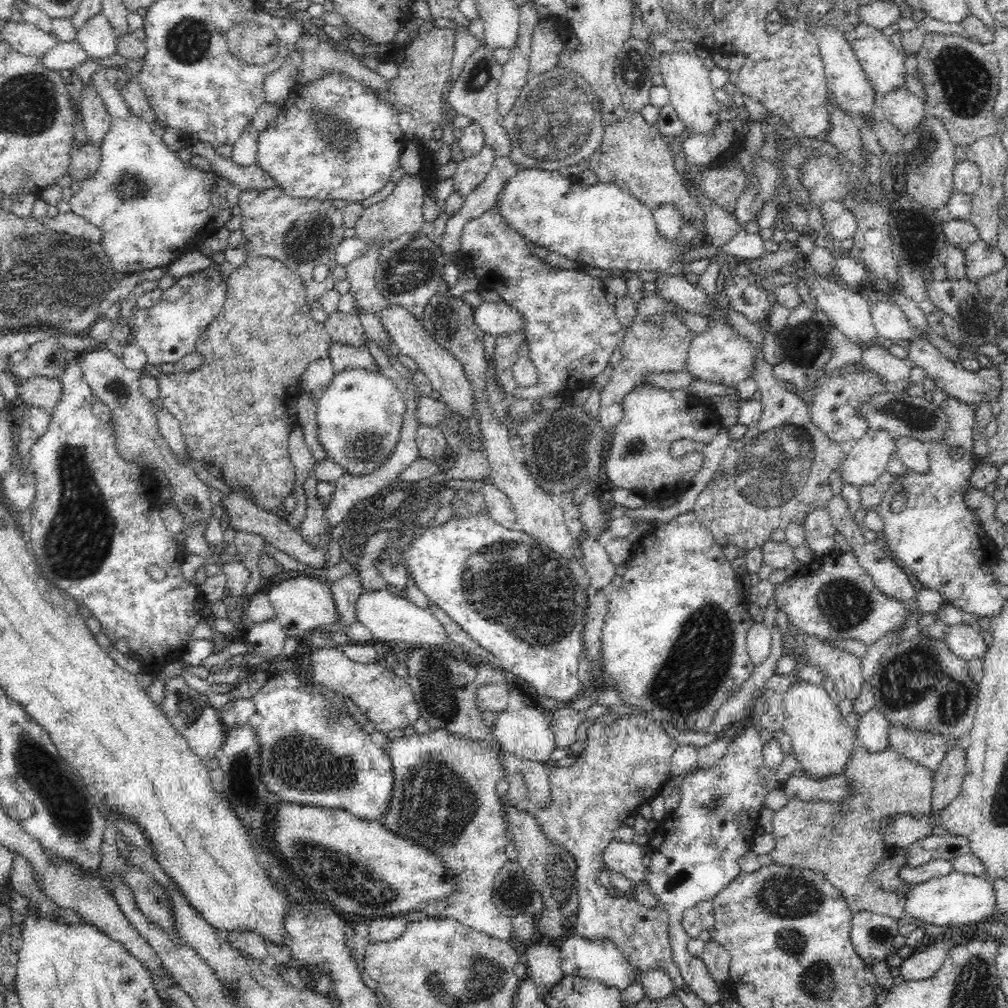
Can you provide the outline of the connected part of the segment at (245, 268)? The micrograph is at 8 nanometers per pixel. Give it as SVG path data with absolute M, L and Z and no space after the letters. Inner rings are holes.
M248 257L243 265L229 275L229 278L226 279L226 285L228 288L222 311L208 325L208 328L200 334L200 338L195 344L194 350L202 354L204 363L194 372L178 372L178 374L155 377L159 383L159 395L157 398L164 403L164 408L168 409L168 412L172 413L172 416L176 417L176 420L180 422L182 434L184 434L186 444L194 459L198 460L212 476L222 479L231 490L235 490L238 494L250 491L252 493L252 502L255 502L263 510L273 513L278 508L277 506L282 505L284 499L294 492L295 464L289 455L289 434L298 424L296 402L302 393L300 378L302 378L304 370L308 368L308 364L319 358L328 357L328 350L332 346L333 338L328 334L324 326L316 322L310 315L311 308L308 306L307 288L302 283L301 276L288 269L281 261L267 257Z

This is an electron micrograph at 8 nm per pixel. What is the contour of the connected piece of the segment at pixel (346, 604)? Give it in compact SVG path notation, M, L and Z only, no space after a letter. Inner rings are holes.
M356 567L352 572L344 574L341 578L331 582L332 596L336 601L336 611L340 623L351 625L356 622L356 600L363 593L363 582Z

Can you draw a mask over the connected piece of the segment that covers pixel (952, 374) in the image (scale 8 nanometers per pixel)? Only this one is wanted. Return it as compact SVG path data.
M915 334L905 343L908 347L908 361L912 368L927 371L927 377L934 380L938 389L945 391L948 397L957 398L966 404L982 404L999 399L1002 380L1001 371L997 367L980 368L978 371L965 370L961 365L948 360L928 339L915 338Z

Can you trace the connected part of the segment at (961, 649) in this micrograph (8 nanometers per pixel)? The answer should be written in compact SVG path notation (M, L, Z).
M954 624L954 626L950 626L946 630L943 640L950 647L950 651L967 661L982 659L984 654L987 653L988 645L984 642L984 638L977 626Z

